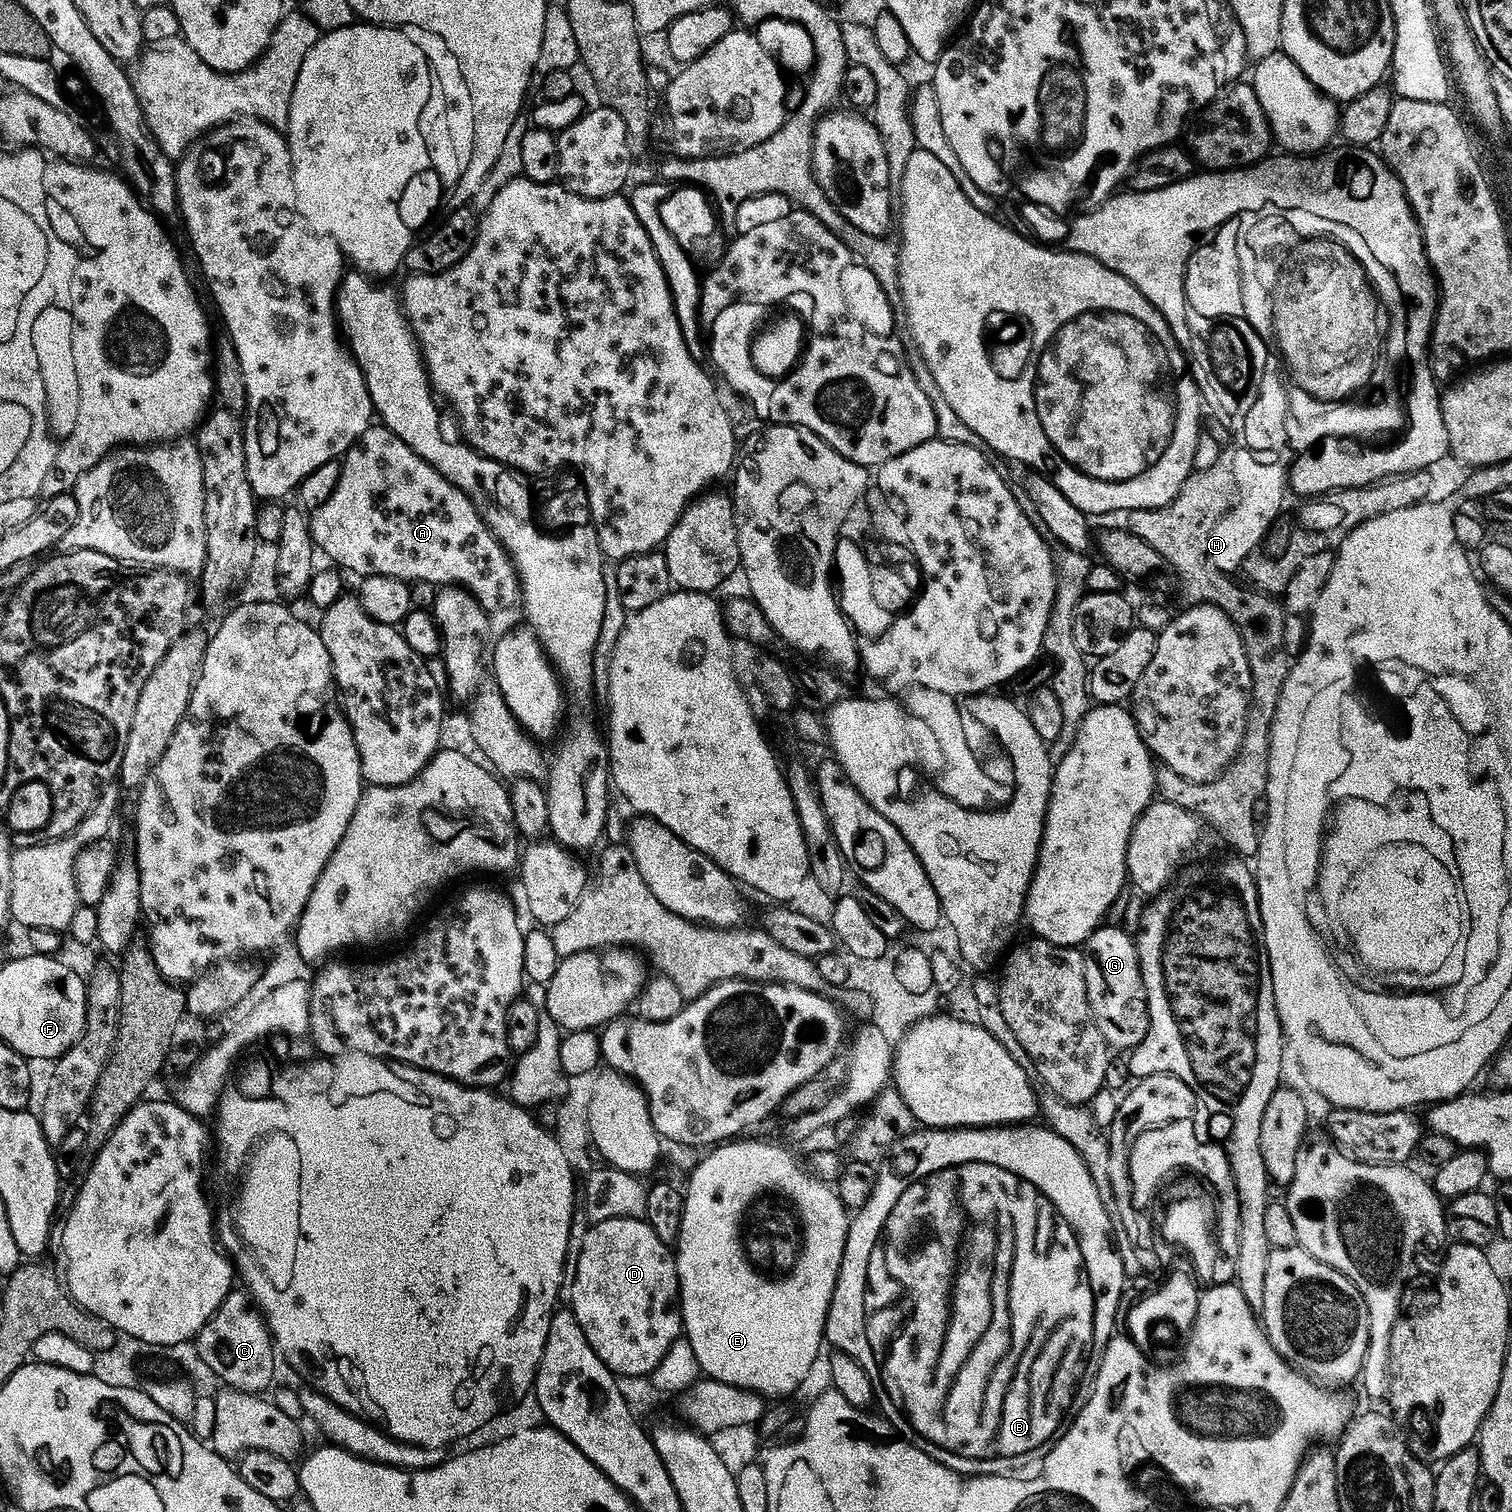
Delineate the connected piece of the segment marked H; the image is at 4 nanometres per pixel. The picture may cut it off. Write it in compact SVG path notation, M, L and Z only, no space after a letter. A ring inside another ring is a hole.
M1232 446L1224 450L1218 462L1208 470L1193 471L1192 476L1182 486L1178 498L1164 508L1147 508L1141 512L1131 513L1127 517L1127 527L1135 536L1142 538L1158 554L1162 554L1165 565L1176 572L1182 596L1187 605L1213 604L1223 610L1240 631L1243 645L1246 646L1247 660L1252 671L1252 703L1253 709L1248 720L1248 730L1242 750L1238 758L1212 784L1190 783L1169 768L1161 767L1156 774L1157 793L1161 799L1172 805L1194 813L1203 821L1216 826L1221 836L1229 843L1229 849L1236 852L1240 848L1259 850L1260 837L1252 828L1252 808L1261 789L1268 784L1268 767L1271 764L1272 728L1277 718L1279 702L1282 692L1288 681L1290 671L1290 657L1284 648L1285 644L1285 616L1284 611L1277 611L1277 606L1268 598L1242 598L1236 594L1236 588L1228 584L1228 580L1212 580L1214 572L1234 568L1240 559L1243 559L1255 540L1261 541L1262 534L1275 525L1276 520L1285 509L1286 472L1279 463L1264 465L1257 453L1246 448Z

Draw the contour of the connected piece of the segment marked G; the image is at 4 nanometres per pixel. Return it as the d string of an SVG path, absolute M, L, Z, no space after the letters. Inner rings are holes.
M1102 926L1086 945L1086 986L1092 1013L1109 1049L1131 1053L1148 1037L1152 1019L1148 1013L1148 991L1140 973L1136 941L1120 928Z

